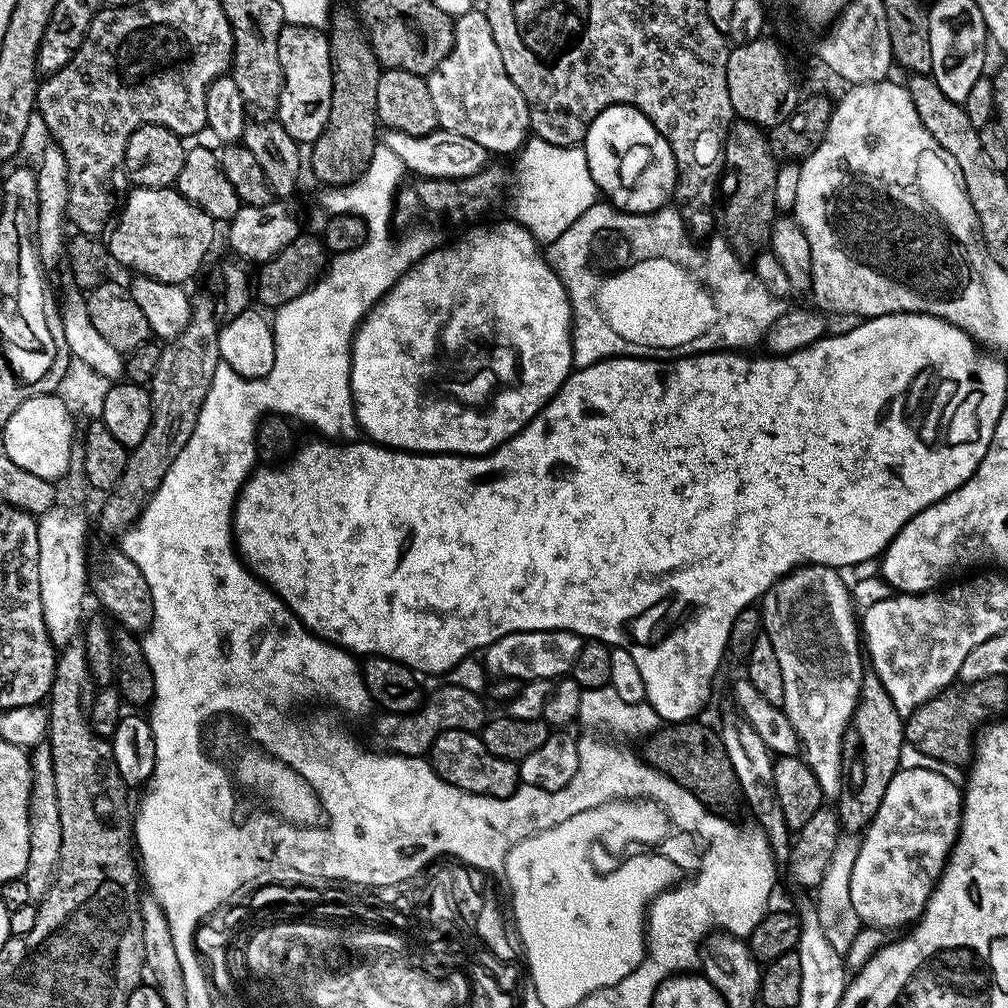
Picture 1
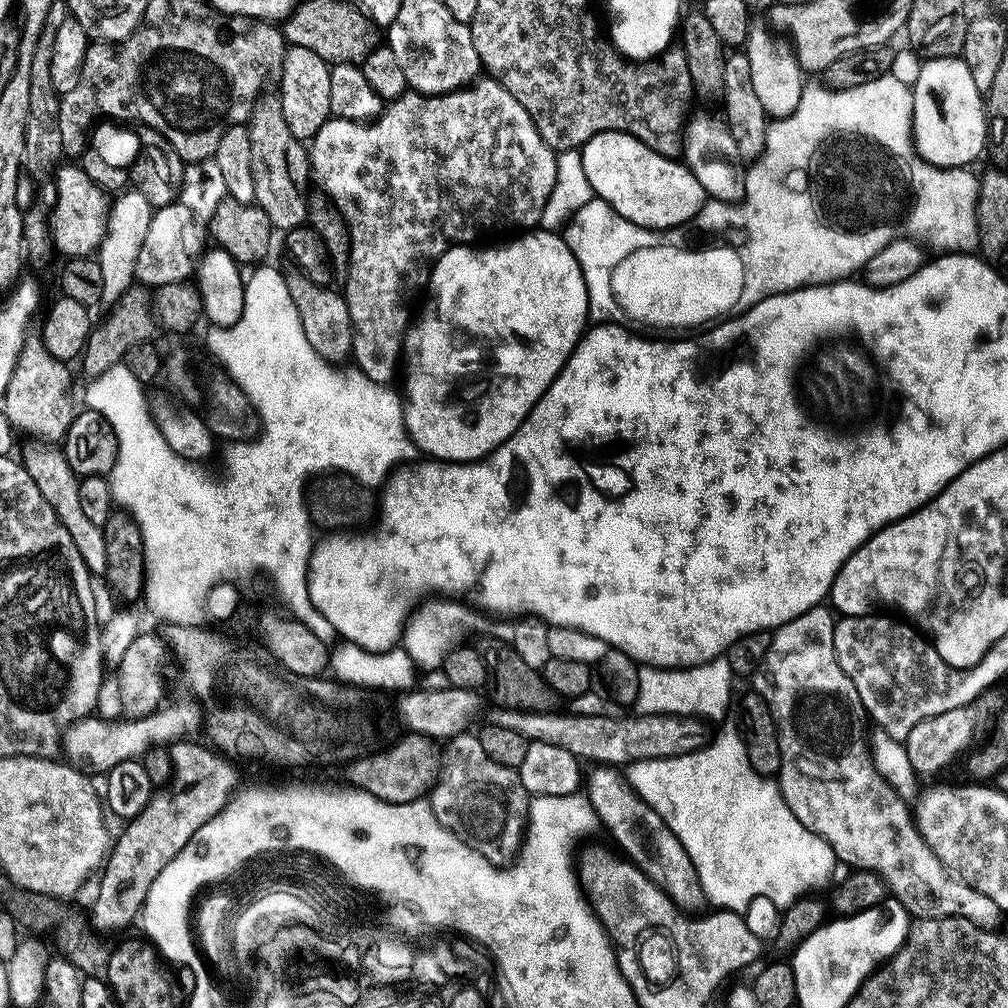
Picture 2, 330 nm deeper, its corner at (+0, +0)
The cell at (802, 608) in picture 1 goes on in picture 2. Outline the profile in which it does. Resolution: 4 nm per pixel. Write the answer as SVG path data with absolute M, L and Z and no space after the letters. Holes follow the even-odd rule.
M817 606L806 610L802 614L798 614L798 618L781 624L779 628L772 632L772 645L762 665L762 672L768 675L769 684L768 689L763 689L762 695L772 706L774 722L778 730L778 742L780 743L778 783L786 806L793 811L793 814L797 816L798 822L802 826L806 826L814 834L820 835L833 848L836 859L841 865L849 864L849 869L875 873L884 882L887 891L908 912L909 917L919 918L920 920L941 920L947 916L957 916L958 918L966 918L970 922L974 922L979 928L999 929L1002 910L998 906L998 902L986 898L986 894L982 894L978 889L972 888L968 884L963 884L962 881L956 879L955 876L949 874L944 869L942 862L934 854L934 850L930 850L927 842L920 837L920 832L916 829L913 815L910 813L909 805L899 796L895 789L888 785L882 774L876 772L875 762L872 760L870 751L869 737L866 734L864 737L864 720L866 724L864 703L862 702L862 698L858 698L858 690L854 686L854 682L850 682L846 670L842 670L842 666L837 662L836 655L834 654L835 629L836 620L834 619L834 612L831 607Z

